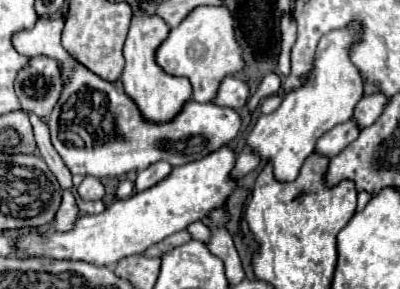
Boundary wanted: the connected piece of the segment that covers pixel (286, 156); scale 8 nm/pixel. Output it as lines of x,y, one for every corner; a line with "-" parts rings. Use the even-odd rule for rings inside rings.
358,20
348,22
344,28
324,34
318,42
312,72
302,84
284,94
282,104
268,116
260,116
250,130
246,142
260,154
262,160
274,164
274,176
280,182
292,182
306,156
314,150
318,138
332,130
336,124
348,122
354,114
356,104
364,96
364,76
352,64
350,52
360,42
362,24

